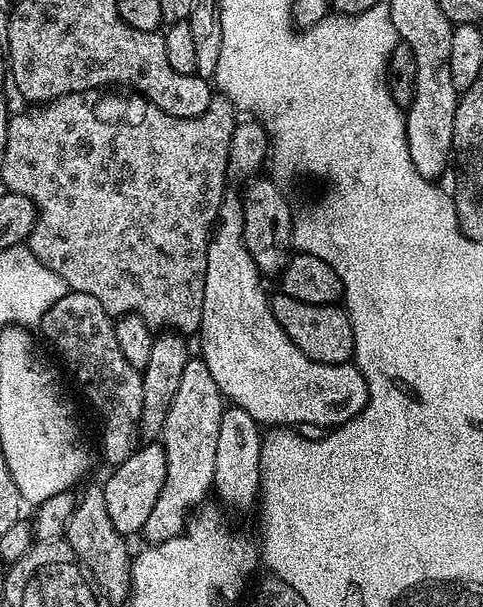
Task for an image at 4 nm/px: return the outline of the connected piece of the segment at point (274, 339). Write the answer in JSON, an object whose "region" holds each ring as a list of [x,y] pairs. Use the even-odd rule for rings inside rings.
{"region":[[[233,193],[226,194],[217,214],[213,234],[209,237],[209,248],[207,249],[207,269],[205,270],[205,284],[203,285],[203,317],[201,318],[201,329],[199,332],[199,338],[201,338],[199,357],[207,365],[207,369],[211,369],[211,377],[215,377],[215,385],[219,385],[222,396],[232,406],[239,409],[247,409],[247,413],[251,413],[251,417],[255,417],[258,425],[264,425],[269,429],[281,429],[286,425],[297,425],[293,423],[306,423],[309,427],[325,427],[321,429],[343,426],[347,421],[354,419],[369,403],[369,390],[367,389],[367,381],[363,377],[363,373],[357,367],[356,362],[353,361],[348,363],[320,363],[304,355],[295,345],[295,341],[291,341],[291,337],[287,337],[287,333],[283,333],[279,321],[275,321],[270,292],[265,292],[265,287],[261,282],[263,282],[261,270],[255,265],[255,261],[243,241],[241,199],[238,196],[233,196]]]}

